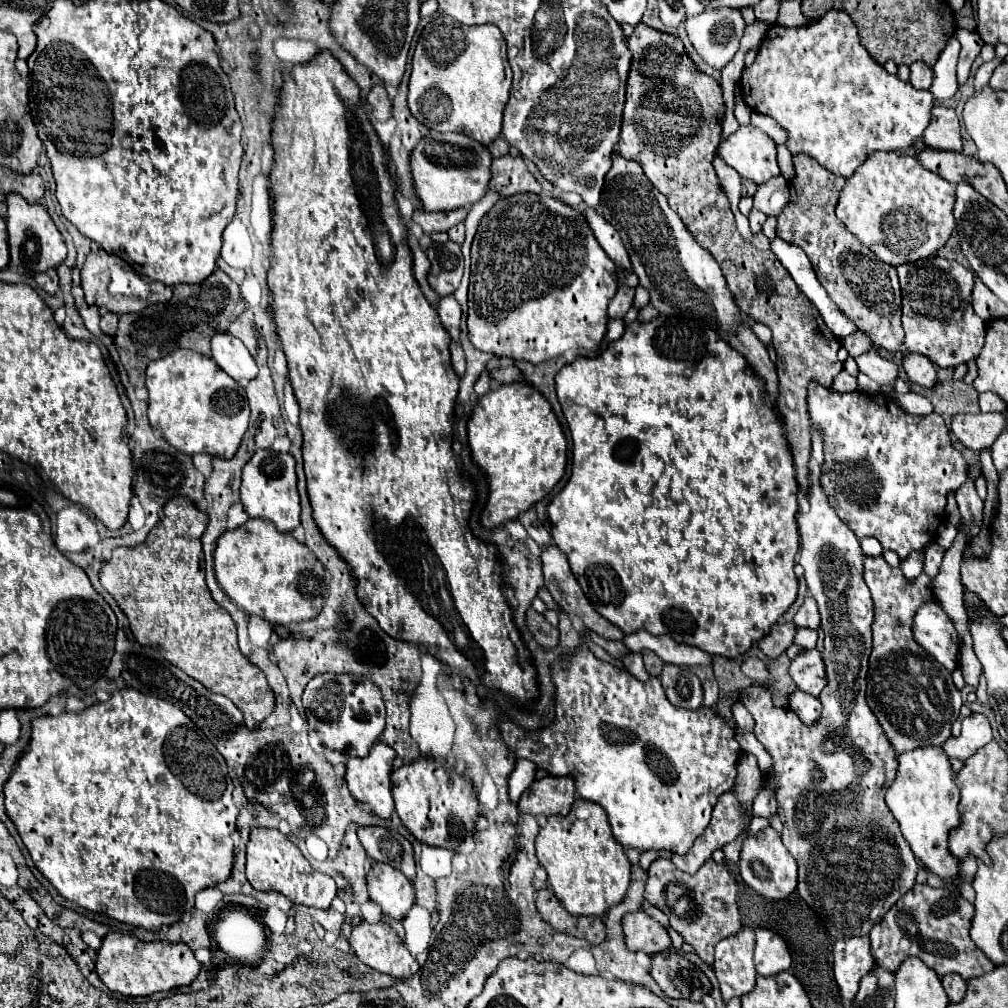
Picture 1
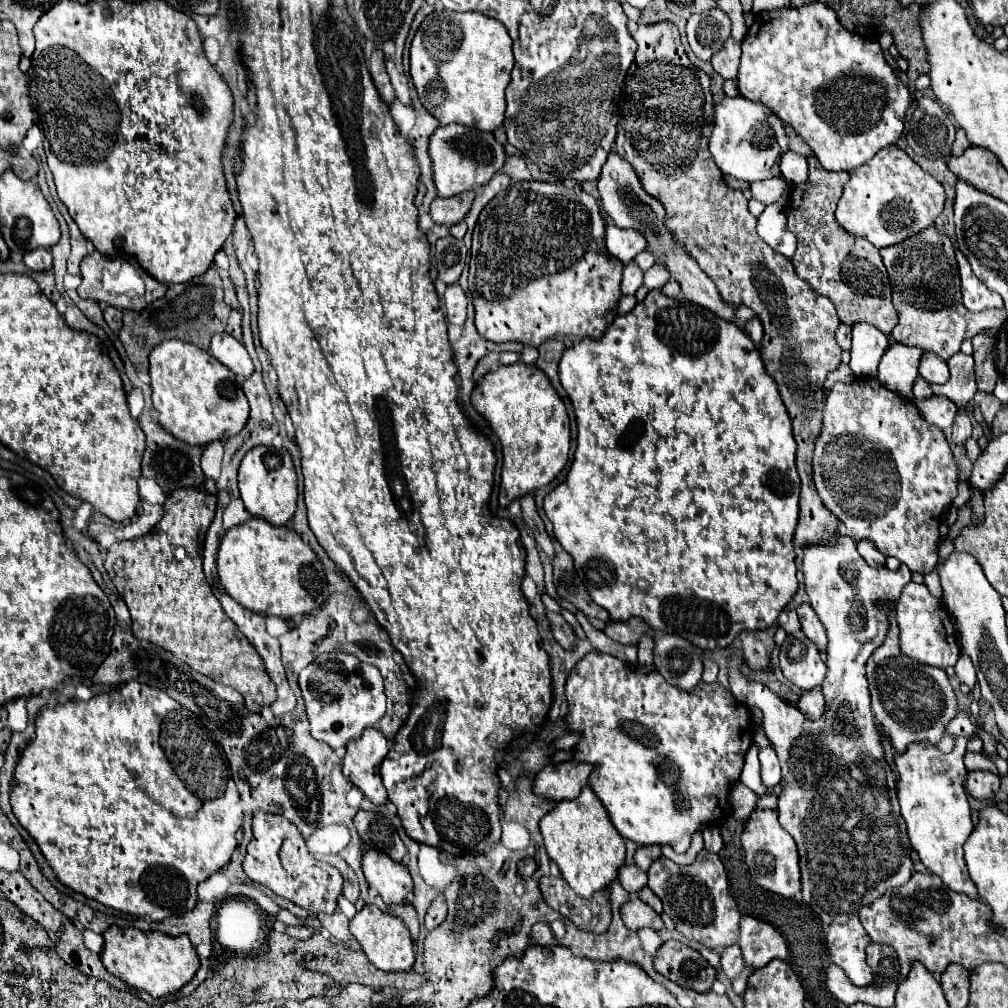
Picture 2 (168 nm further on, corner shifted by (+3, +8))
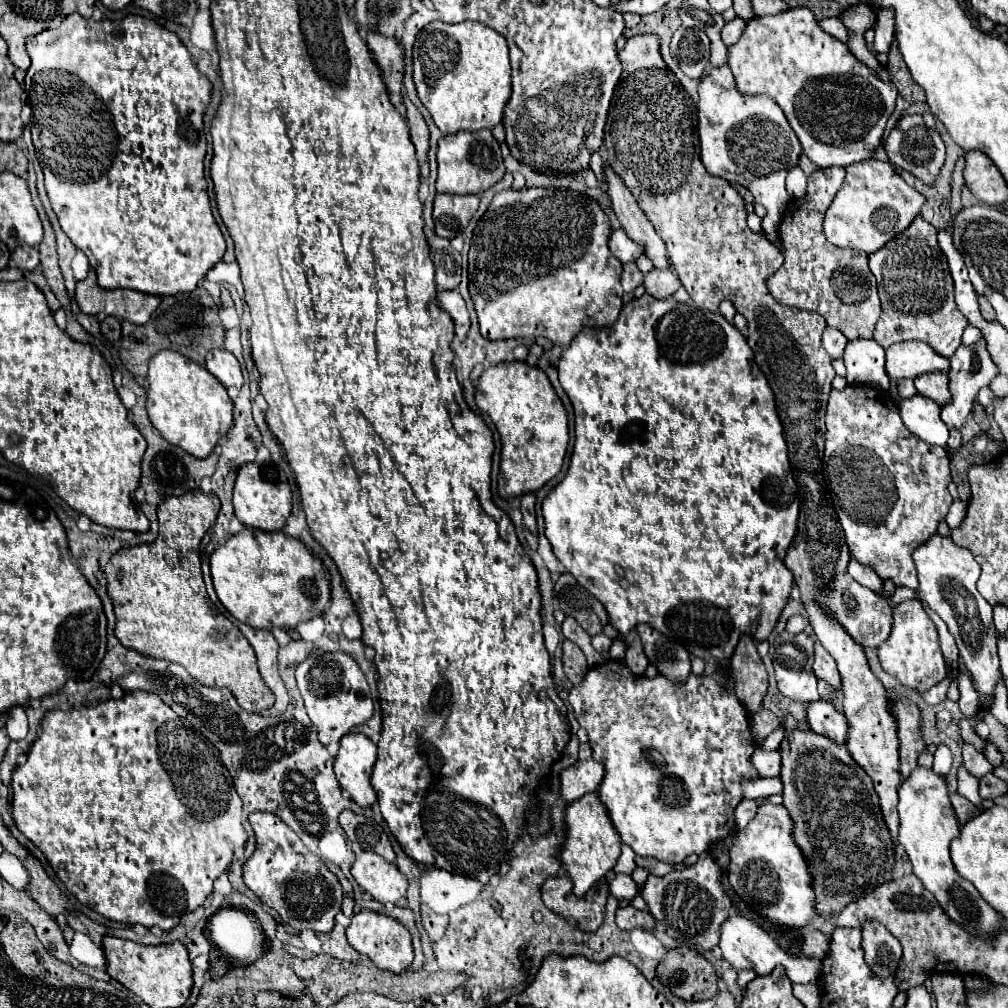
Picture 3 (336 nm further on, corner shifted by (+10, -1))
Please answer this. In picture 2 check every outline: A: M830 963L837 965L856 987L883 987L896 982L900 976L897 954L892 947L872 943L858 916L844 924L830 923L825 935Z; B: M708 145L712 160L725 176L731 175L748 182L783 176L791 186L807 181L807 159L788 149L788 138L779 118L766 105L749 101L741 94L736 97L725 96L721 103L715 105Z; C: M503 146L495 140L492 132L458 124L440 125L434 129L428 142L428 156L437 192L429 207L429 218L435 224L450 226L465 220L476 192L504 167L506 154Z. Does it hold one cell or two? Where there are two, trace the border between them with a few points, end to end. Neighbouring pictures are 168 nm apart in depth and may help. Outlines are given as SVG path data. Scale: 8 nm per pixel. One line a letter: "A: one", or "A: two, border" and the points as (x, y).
A: two, border (871, 941), (865, 947), (865, 961), (870, 967), (873, 976), (872, 984)
B: two, border (788, 150), (779, 158), (778, 168), (781, 175)
C: two, border (476, 191), (466, 190), (447, 197), (436, 196)

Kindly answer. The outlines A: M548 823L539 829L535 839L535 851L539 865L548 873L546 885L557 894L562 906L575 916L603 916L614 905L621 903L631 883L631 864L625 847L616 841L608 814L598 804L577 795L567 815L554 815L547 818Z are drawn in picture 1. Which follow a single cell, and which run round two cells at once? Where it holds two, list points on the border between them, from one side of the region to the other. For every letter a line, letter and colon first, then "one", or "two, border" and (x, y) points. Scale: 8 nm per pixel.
A: one

